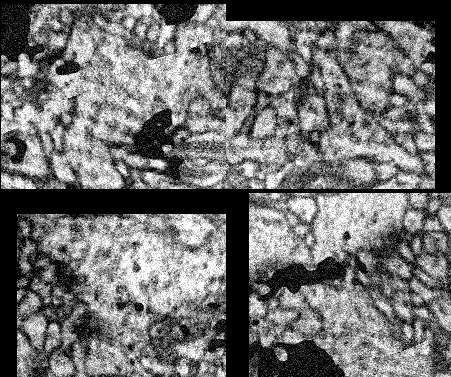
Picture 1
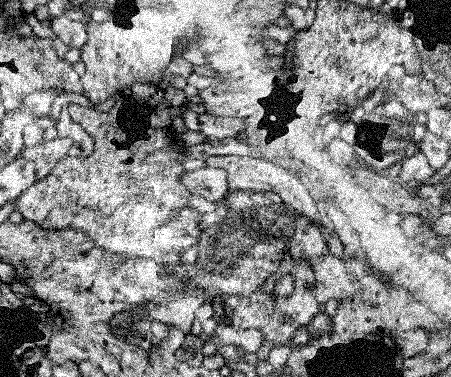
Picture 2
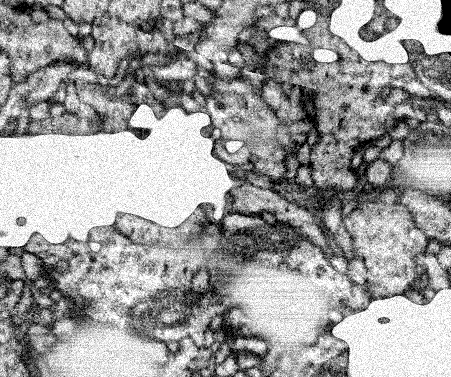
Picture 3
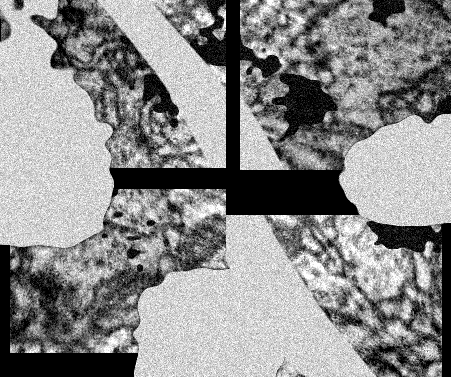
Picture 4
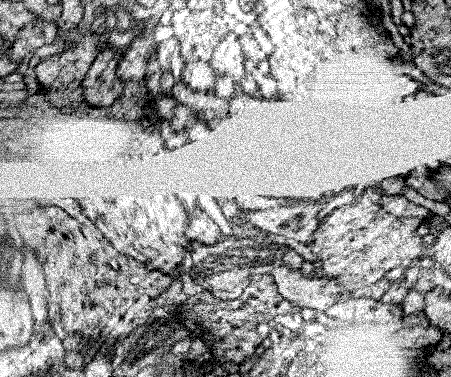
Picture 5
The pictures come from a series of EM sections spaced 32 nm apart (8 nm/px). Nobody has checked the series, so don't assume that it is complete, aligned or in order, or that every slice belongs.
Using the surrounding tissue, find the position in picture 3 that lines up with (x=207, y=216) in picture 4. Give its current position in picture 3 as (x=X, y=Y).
(x=244, y=227)

